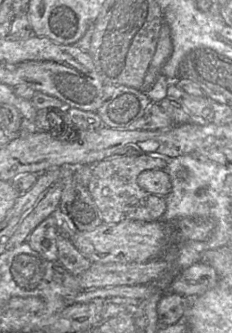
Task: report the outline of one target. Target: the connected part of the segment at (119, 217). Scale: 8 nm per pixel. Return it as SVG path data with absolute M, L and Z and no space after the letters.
M131 150L125 154L112 155L94 164L87 188L101 213L103 223L161 220L167 208L165 197L143 190L137 180L139 174L145 170L166 169L169 160L163 156Z

